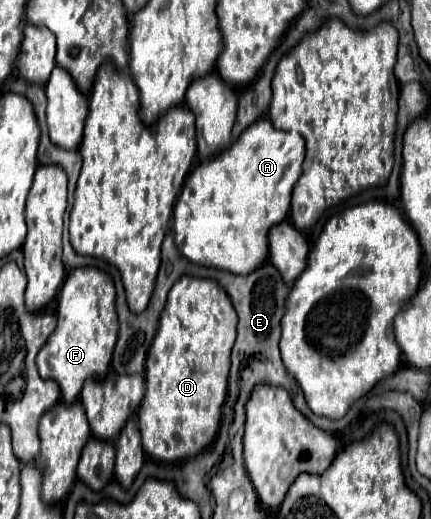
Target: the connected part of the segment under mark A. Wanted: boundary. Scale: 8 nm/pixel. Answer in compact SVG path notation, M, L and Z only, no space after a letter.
M263 118L249 126L225 152L191 170L173 210L173 236L183 256L195 264L237 272L241 276L253 272L257 264L263 264L269 254L269 228L287 220L291 194L303 172L303 158L305 140L297 132L275 130L271 122Z

